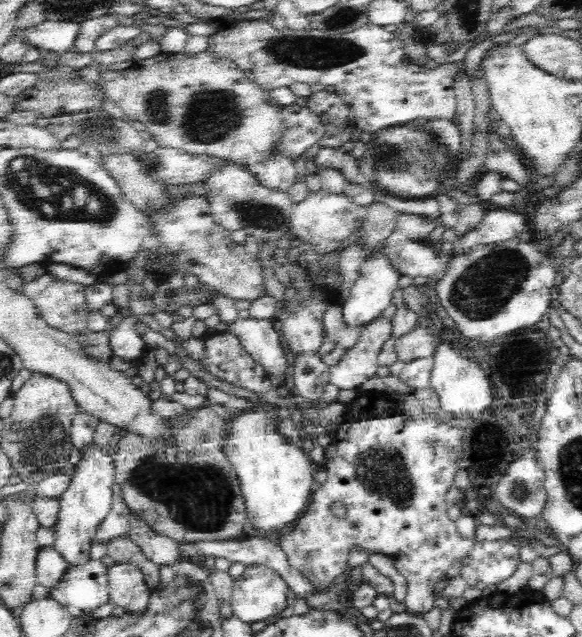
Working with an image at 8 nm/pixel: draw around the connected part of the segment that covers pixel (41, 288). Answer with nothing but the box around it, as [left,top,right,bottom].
[22,273,88,335]

